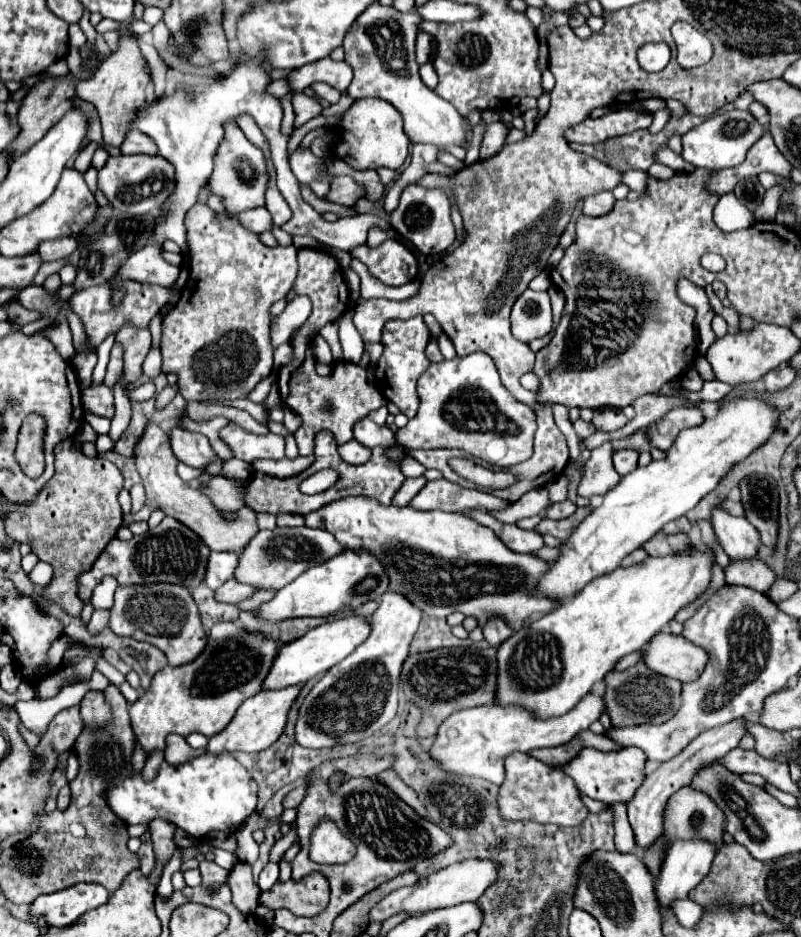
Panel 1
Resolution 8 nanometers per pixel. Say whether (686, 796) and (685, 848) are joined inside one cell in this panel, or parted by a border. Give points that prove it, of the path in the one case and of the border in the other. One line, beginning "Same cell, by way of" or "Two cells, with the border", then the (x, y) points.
Two cells, with the border (670, 843), (680, 839), (699, 837), (701, 840), (708, 840), (716, 844), (717, 848)

